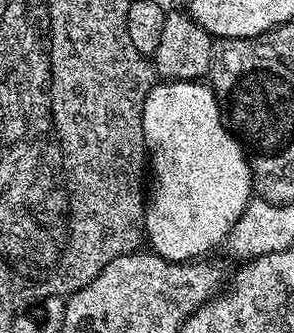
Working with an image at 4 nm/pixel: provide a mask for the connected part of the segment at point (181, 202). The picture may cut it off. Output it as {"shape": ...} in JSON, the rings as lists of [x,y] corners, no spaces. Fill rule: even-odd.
{"shape":[[[169,79],[159,80],[148,91],[148,99],[144,99],[144,139],[146,140],[146,152],[148,154],[148,169],[152,174],[152,184],[148,189],[148,200],[146,203],[146,231],[145,240],[150,241],[149,248],[169,261],[193,261],[205,258],[218,244],[225,242],[230,233],[234,230],[234,225],[241,219],[246,210],[246,206],[252,200],[252,190],[254,187],[254,177],[250,173],[250,162],[248,154],[241,141],[228,128],[224,120],[222,106],[218,104],[218,97],[214,94],[213,88],[209,84],[197,81],[172,81]]]}

